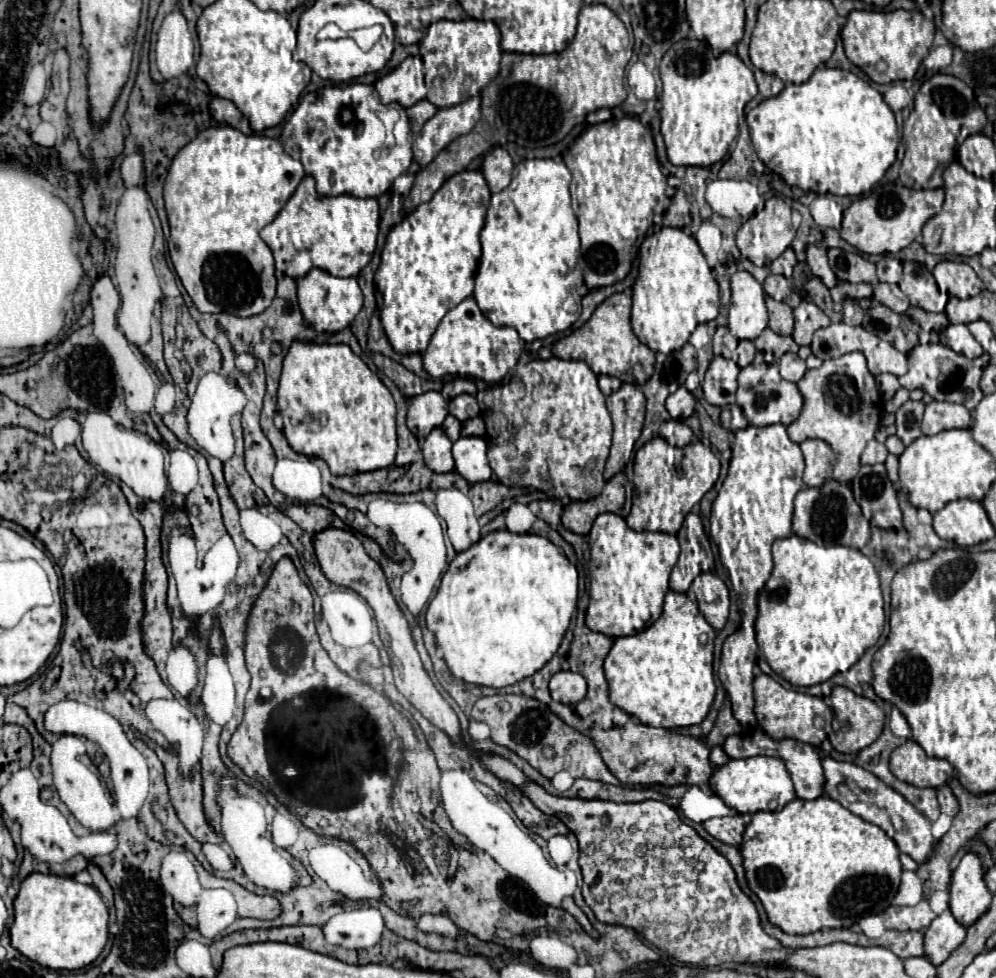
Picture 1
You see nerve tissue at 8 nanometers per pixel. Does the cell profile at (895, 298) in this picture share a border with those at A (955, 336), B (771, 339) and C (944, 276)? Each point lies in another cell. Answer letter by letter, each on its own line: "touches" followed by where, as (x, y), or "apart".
A: apart
B: apart
C: apart

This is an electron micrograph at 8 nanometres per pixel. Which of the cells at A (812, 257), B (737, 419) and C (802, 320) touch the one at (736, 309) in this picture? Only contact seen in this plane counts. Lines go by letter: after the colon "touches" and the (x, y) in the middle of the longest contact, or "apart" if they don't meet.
A: apart
B: apart
C: apart

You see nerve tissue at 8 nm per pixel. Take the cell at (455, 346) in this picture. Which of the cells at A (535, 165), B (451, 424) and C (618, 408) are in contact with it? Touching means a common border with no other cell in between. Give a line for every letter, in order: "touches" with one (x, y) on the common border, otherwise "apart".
A: touches (496, 324)
B: apart
C: apart

